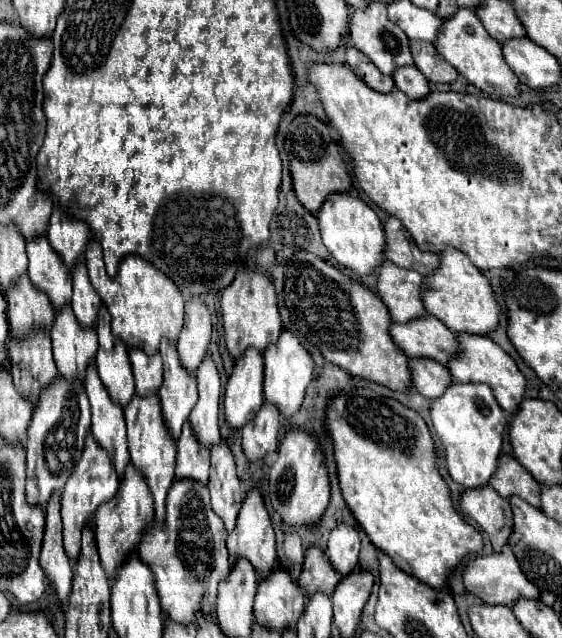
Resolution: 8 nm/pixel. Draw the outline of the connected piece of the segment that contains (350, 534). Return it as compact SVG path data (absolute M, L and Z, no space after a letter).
M338 525L330 535L326 555L340 579L344 579L356 569L358 551L360 551L360 537L356 529L348 525Z

